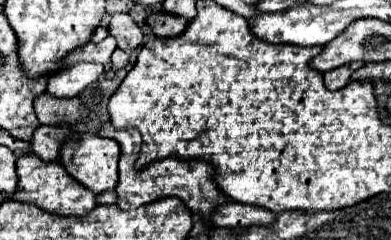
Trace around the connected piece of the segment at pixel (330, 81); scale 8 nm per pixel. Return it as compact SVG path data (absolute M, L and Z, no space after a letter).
M350 63L350 65L346 65L346 67L336 67L334 71L326 71L326 73L324 73L324 83L326 83L326 87L328 87L330 91L342 89L344 85L350 83L352 73L354 73L358 67L362 67L362 65L364 65L364 63Z

